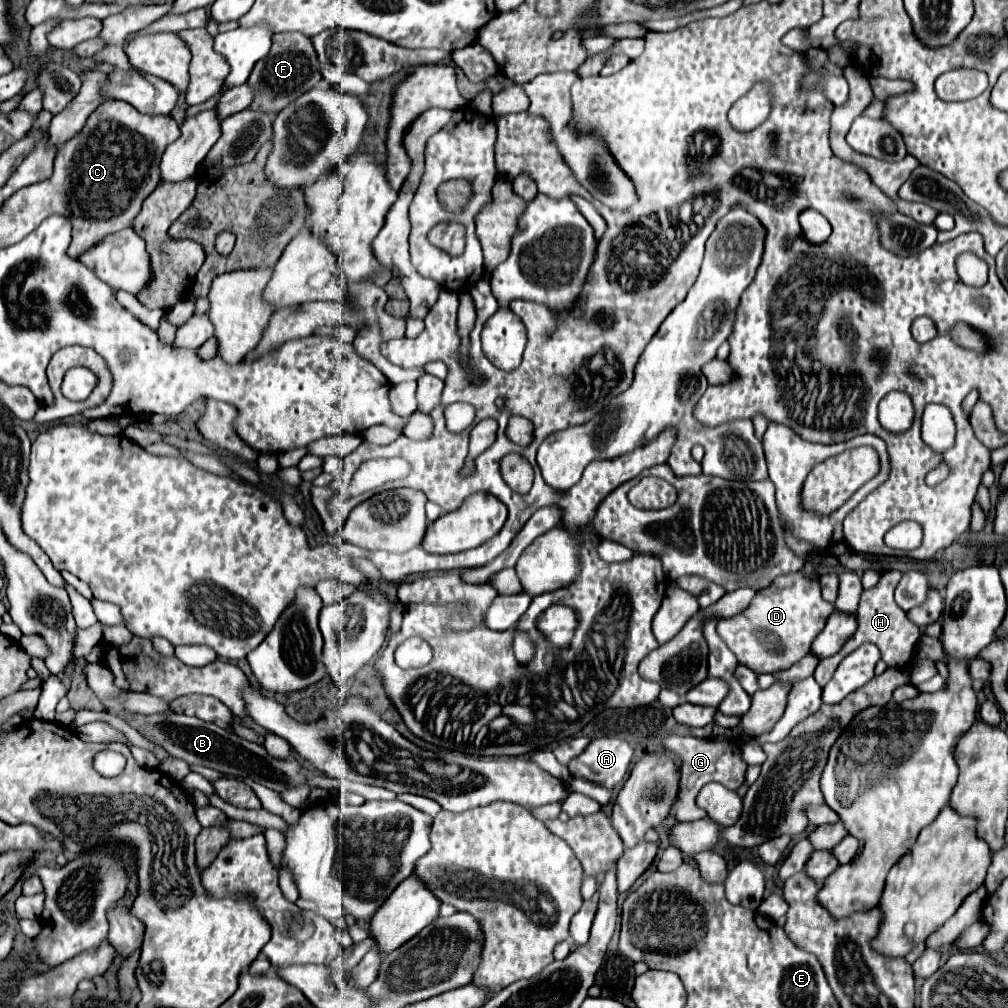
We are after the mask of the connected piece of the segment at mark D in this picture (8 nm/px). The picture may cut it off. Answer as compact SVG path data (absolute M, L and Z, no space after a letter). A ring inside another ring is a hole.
M796 571L774 579L772 587L758 591L756 599L752 599L750 607L744 613L718 621L716 631L728 645L728 649L736 655L740 665L750 667L758 675L778 673L792 667L810 651L814 639L822 633L832 611L834 605L822 599L818 577L812 577L806 571ZM774 637L778 637L776 643L772 643Z

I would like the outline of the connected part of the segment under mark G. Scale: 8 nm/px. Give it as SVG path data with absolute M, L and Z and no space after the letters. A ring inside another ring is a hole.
M670 735L662 741L662 749L672 751L678 757L680 765L680 789L674 803L674 817L676 821L698 821L704 819L706 813L696 805L696 795L706 783L722 783L728 789L738 789L744 783L748 765L742 759L742 745L736 741L716 741L716 739L696 739L696 737L680 737Z

